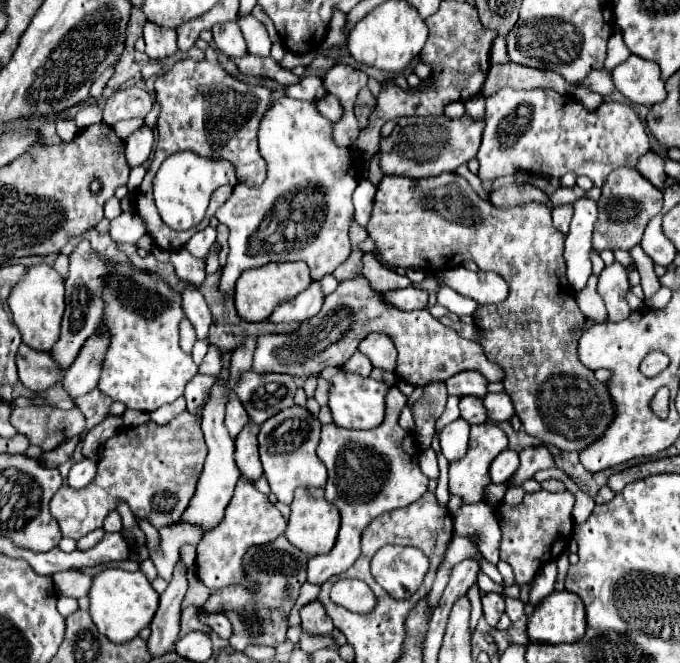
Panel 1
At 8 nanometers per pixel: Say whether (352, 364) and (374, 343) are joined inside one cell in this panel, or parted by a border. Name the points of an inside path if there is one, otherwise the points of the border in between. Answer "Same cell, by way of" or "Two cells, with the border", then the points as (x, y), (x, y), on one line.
Two cells, with the border (357, 352), (363, 353), (372, 362), (372, 365), (375, 368)

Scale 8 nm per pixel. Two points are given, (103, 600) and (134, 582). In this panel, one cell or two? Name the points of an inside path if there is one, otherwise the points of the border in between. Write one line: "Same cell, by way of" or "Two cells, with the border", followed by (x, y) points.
Same cell, by way of (124, 599)

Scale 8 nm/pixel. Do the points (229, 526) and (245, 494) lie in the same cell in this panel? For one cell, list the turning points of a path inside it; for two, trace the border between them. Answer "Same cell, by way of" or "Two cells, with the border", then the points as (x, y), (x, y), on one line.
Same cell, by way of (239, 509)

